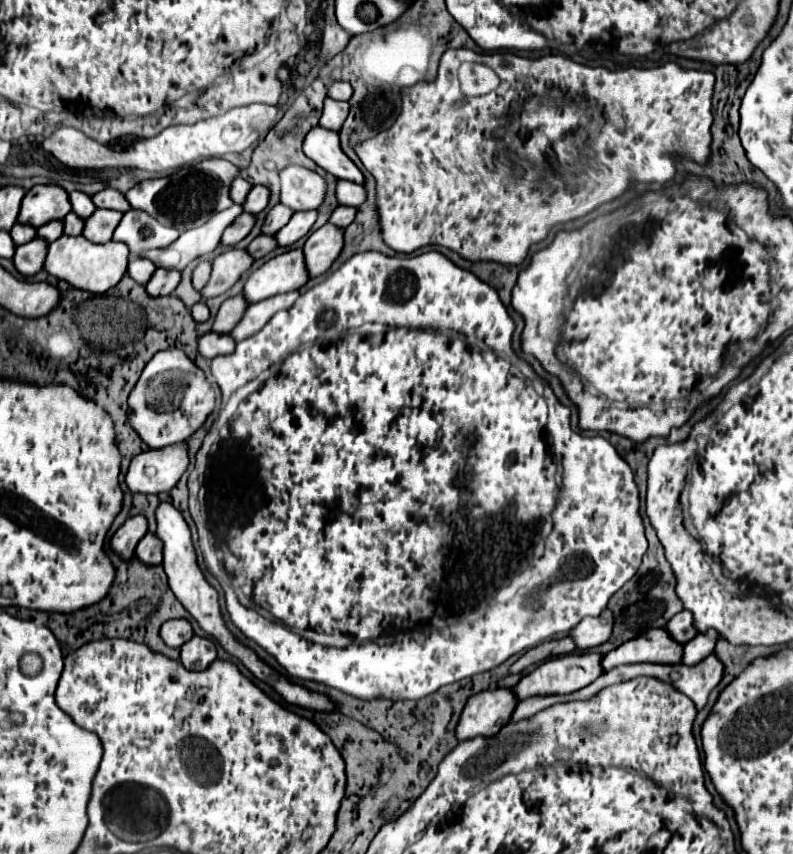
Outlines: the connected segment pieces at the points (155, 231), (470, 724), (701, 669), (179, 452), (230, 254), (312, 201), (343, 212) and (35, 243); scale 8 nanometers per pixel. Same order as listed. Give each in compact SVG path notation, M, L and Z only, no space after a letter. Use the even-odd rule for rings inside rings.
M139 209L127 211L113 235L115 241L123 241L129 245L131 255L139 255L145 249L167 247L177 237L179 237L177 229L161 225L151 215L139 211Z
M491 689L473 695L459 719L455 735L459 741L473 737L493 737L503 725L509 723L509 717L517 705L517 699L511 689Z
M709 655L693 667L655 665L655 677L673 685L677 691L685 693L701 711L707 705L711 691L719 685L723 677L723 665L715 655Z
M175 443L163 449L139 453L125 475L131 493L163 493L175 487L189 463L187 445Z
M229 249L215 257L213 261L213 271L207 281L207 285L201 289L201 297L217 297L231 289L235 281L247 271L253 263L253 257L245 249Z
M285 167L281 171L281 197L279 201L293 211L317 209L323 203L325 179L305 167Z
M339 205L339 207L331 213L329 223L335 225L335 227L339 227L339 229L345 229L345 227L355 219L355 213L357 213L355 207L343 207L343 205Z
M35 237L33 241L19 245L15 249L13 263L21 275L29 277L29 275L35 275L43 269L45 253L47 253L47 241L43 241L41 237Z

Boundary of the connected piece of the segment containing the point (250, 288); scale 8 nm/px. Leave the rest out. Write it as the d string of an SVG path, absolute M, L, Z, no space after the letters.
M291 249L255 269L243 287L243 297L247 303L257 303L277 293L295 291L305 285L307 279L303 251Z

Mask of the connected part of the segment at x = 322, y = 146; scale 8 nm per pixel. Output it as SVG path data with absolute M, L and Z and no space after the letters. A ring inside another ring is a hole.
M313 127L303 141L303 153L337 179L347 179L361 185L365 181L359 167L341 151L339 133Z

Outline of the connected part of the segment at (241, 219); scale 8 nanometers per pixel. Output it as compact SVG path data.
M241 213L227 229L225 229L225 233L223 233L223 237L221 237L221 243L223 245L237 245L243 237L247 237L247 233L251 231L251 227L253 227L253 223L255 223L255 217L251 215L251 213Z

